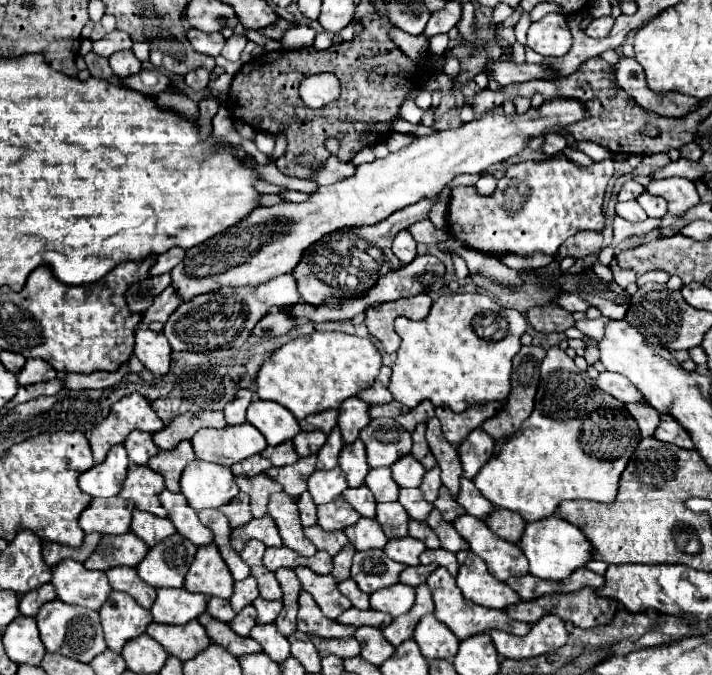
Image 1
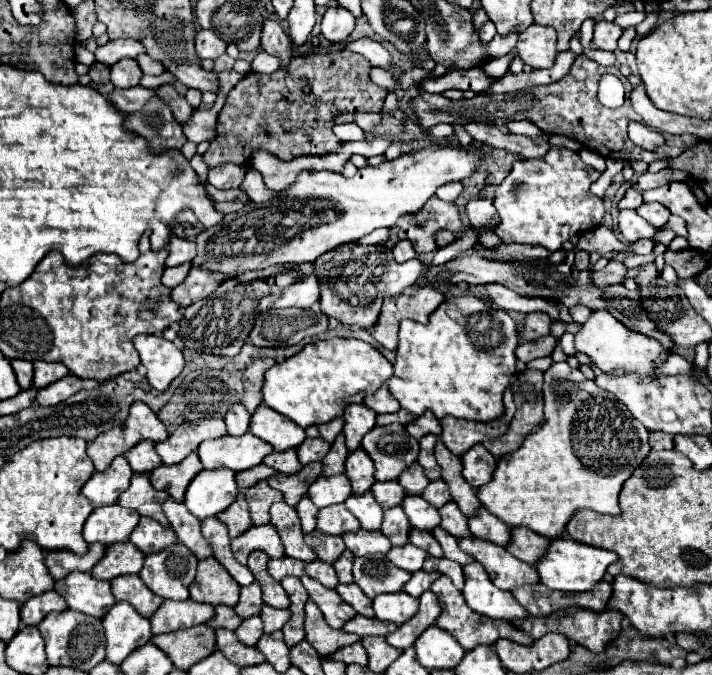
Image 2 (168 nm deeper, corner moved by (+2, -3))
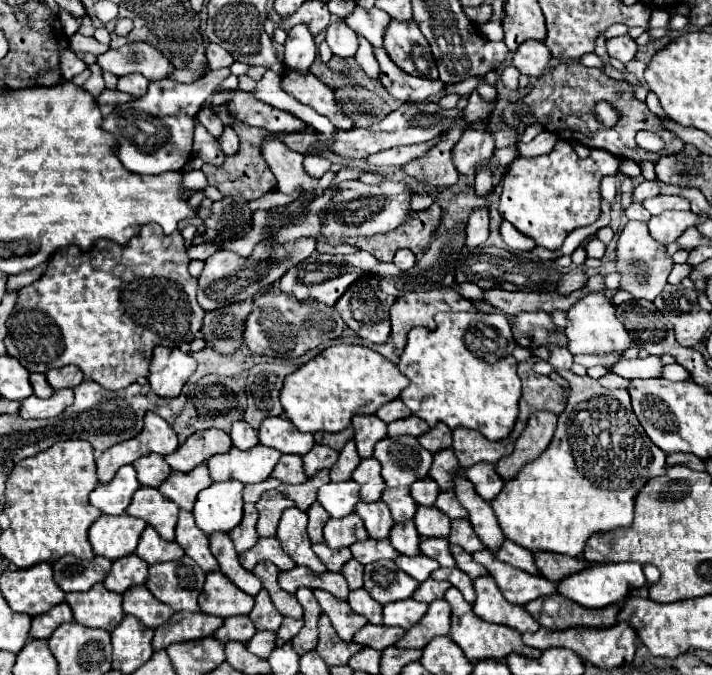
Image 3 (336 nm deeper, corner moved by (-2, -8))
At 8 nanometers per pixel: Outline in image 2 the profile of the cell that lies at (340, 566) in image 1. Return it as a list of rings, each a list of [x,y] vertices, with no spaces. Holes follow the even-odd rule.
[[[345,550],[345,552],[339,556],[339,560],[333,564],[335,570],[337,570],[337,576],[339,576],[339,582],[341,582],[341,584],[351,584],[351,582],[353,582],[353,574],[351,574],[353,560],[355,560],[355,556],[353,556],[349,550]]]

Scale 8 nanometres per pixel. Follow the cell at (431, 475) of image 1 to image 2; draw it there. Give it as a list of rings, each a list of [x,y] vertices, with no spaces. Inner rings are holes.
[[[435,480],[435,482],[431,482],[431,484],[425,488],[423,498],[425,498],[431,506],[435,506],[435,508],[441,508],[443,504],[447,504],[447,502],[453,500],[451,494],[449,494],[447,484],[445,484],[443,480]]]

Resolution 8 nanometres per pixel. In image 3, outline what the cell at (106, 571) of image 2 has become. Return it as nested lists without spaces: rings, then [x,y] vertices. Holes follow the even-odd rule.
[[[131,553],[129,557],[121,557],[121,559],[113,561],[113,567],[111,567],[109,575],[105,577],[103,585],[109,591],[123,593],[133,585],[143,585],[147,579],[147,569],[149,569],[149,565],[143,559],[139,559],[135,553]]]

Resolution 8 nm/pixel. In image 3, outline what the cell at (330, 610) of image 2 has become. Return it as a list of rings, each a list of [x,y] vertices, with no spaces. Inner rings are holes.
[[[319,589],[313,591],[313,593],[315,593],[315,597],[317,597],[317,601],[319,601],[321,609],[323,609],[323,613],[331,619],[337,635],[343,641],[351,641],[353,635],[367,623],[365,617],[361,617],[361,615],[357,615],[357,613],[351,611],[351,607],[349,607],[347,601],[341,601],[341,599],[333,597],[331,593],[319,591]]]

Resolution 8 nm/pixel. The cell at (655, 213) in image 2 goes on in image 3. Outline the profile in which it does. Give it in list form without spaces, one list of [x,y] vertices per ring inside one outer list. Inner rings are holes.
[[[665,211],[649,219],[649,233],[663,245],[673,243],[687,227],[695,225],[695,213],[691,211]]]

